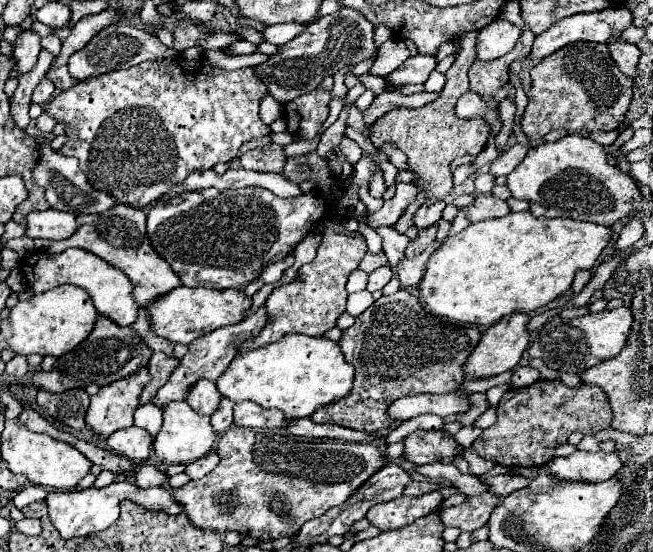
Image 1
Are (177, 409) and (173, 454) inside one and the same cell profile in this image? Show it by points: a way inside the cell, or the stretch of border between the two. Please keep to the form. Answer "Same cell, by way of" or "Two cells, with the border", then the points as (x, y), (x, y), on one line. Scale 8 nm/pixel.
Same cell, by way of (180, 429)

